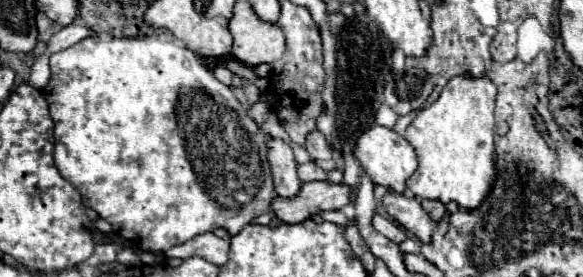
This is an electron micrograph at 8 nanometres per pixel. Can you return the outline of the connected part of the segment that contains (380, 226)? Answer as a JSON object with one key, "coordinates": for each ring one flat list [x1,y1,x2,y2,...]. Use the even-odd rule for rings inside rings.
{"coordinates":[[378,213,372,217,372,225,374,225,376,231,380,231,382,235,386,235,386,237,392,239,394,243,400,243,400,241,406,239,406,231,404,231,396,221,386,219,386,217,378,215]]}

